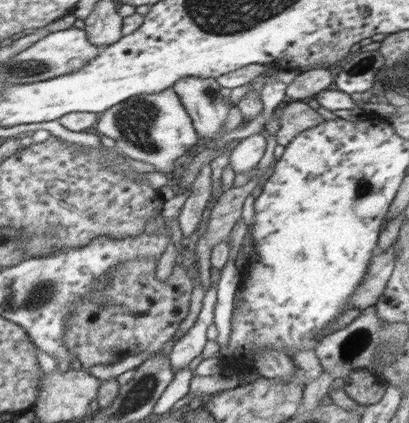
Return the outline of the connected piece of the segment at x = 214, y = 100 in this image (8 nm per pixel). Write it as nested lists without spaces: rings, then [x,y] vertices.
[[[185,77],[173,87],[188,110],[190,117],[193,118],[193,126],[197,130],[198,137],[202,139],[214,140],[216,135],[221,133],[224,121],[226,121],[233,105],[220,94],[220,88],[220,84],[213,77],[207,77],[206,79],[203,77]]]

